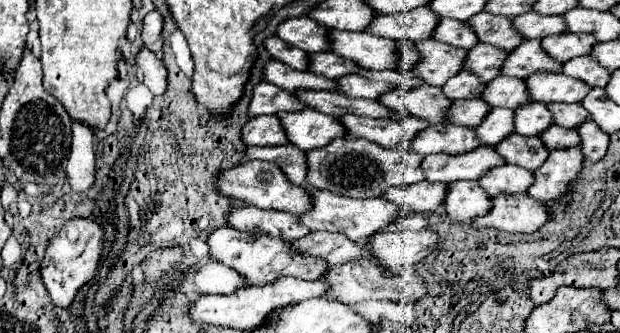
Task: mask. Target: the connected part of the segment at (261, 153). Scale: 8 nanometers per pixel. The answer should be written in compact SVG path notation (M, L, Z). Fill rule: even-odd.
M290 144L286 146L252 146L246 148L244 160L270 160L282 168L286 178L292 184L304 186L306 178L306 162L304 162L304 152L298 148L292 148Z

